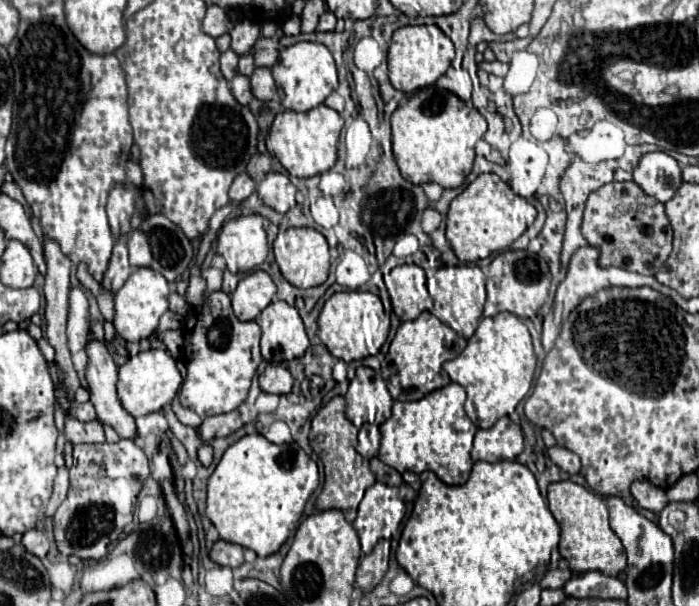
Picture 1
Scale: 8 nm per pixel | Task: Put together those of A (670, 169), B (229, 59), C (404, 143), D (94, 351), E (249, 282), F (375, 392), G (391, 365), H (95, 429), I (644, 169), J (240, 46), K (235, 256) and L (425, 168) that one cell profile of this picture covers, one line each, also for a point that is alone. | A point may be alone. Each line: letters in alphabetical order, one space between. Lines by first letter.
A I
B
C L
D
E
F
G
H
J
K

